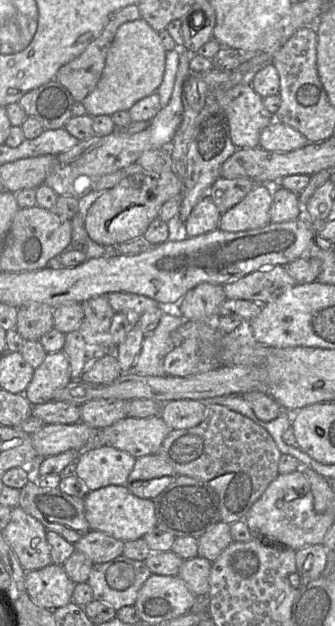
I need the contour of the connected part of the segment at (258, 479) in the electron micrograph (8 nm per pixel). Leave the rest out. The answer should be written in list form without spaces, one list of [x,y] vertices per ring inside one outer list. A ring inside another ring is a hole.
[[[217,404],[206,406],[206,416],[199,425],[189,429],[171,430],[158,454],[174,468],[178,475],[206,482],[219,496],[221,521],[229,525],[243,520],[251,506],[278,476],[278,462],[281,457],[281,452],[265,429],[244,415]]]

